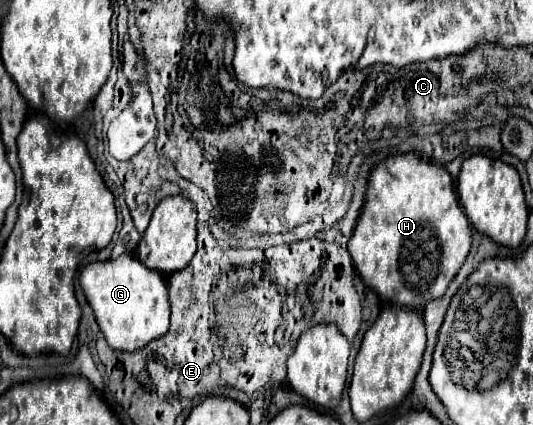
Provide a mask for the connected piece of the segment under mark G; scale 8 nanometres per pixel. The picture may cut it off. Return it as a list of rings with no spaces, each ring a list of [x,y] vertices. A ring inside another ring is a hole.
[[[121,255],[109,261],[89,263],[81,271],[79,281],[111,349],[127,353],[139,351],[169,329],[169,299],[163,275],[147,269],[139,259]]]

